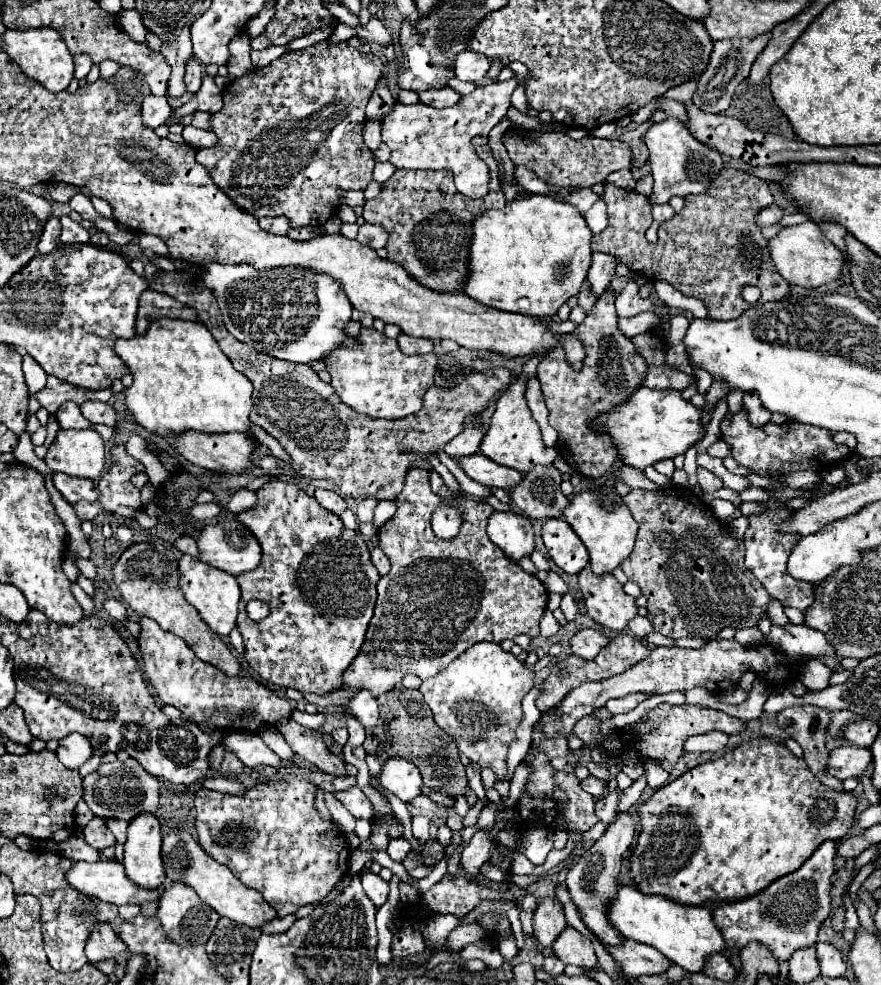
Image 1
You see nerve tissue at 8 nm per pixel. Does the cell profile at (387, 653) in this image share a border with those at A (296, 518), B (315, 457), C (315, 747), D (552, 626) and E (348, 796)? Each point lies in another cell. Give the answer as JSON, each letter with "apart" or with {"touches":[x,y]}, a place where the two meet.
{"A":{"touches":[364,635]},"B":{"touches":[404,484]},"C":"apart","D":{"touches":[539,622]},"E":"apart"}

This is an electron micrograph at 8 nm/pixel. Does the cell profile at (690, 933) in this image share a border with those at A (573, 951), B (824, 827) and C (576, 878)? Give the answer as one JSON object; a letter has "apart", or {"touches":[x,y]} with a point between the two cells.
{"A":"apart","B":{"touches":[670,898]},"C":{"touches":[610,922]}}

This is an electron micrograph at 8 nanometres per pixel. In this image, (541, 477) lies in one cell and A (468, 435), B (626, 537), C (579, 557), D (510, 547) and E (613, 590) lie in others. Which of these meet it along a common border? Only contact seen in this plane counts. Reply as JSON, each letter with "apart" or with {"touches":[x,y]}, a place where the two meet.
{"A":"apart","B":{"touches":[566,507]},"C":{"touches":[554,518]},"D":{"touches":[524,515]},"E":"apart"}

